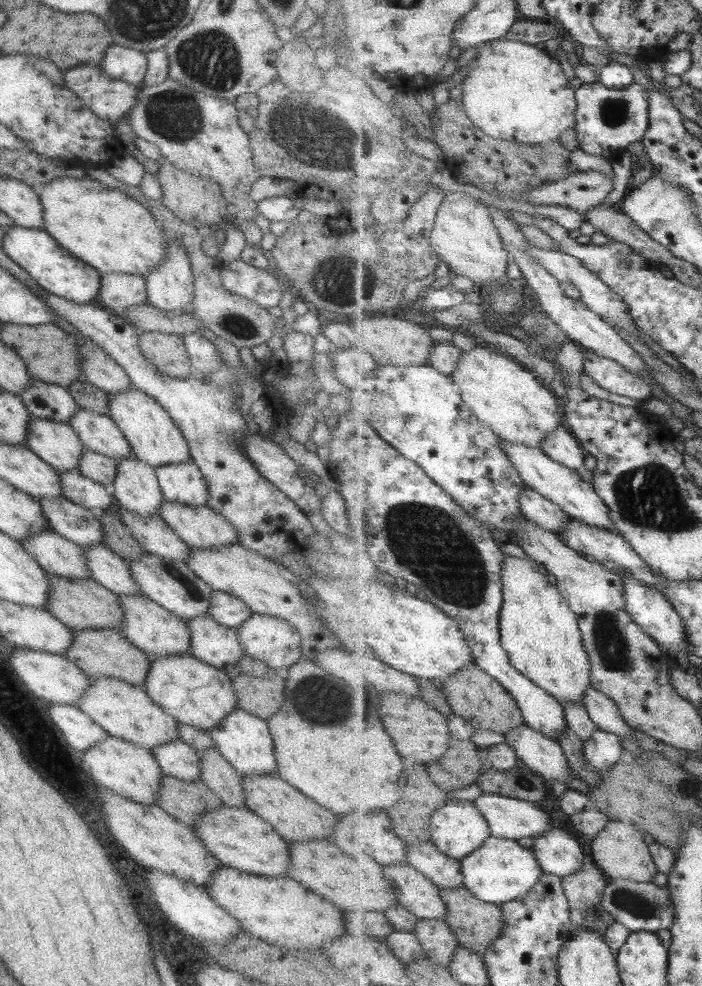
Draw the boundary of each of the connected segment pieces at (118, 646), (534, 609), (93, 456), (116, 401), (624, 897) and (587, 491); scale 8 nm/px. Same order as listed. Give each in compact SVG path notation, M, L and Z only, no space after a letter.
M83 628L71 631L73 638L63 656L75 663L83 674L90 678L117 678L133 686L143 687L151 659L132 645L117 629Z
M507 556L503 562L503 571L505 602L503 602L499 624L502 630L502 646L510 656L511 664L522 671L527 678L543 687L543 690L554 695L560 703L584 704L585 694L592 684L591 660L584 646L578 614L575 614L570 607L570 602L561 594L557 585L551 586L547 576L537 572L535 561Z
M84 449L79 456L77 470L84 476L105 485L109 493L113 492L116 474L116 459Z
M135 386L119 394L107 393L107 416L117 425L117 428L127 439L132 454L149 466L179 464L189 462L188 444L171 417L157 402Z
M612 879L605 888L601 906L633 933L639 931L656 933L659 930L670 930L675 922L675 907L669 887L657 886L652 882Z
M501 440L501 446L503 451L511 457L511 461L515 463L515 467L529 489L539 491L543 496L551 499L575 521L602 530L618 532L611 519L611 508L607 507L607 503L593 490L593 485L582 479L578 471L555 462L542 448L529 448L529 446L513 444L509 440Z

